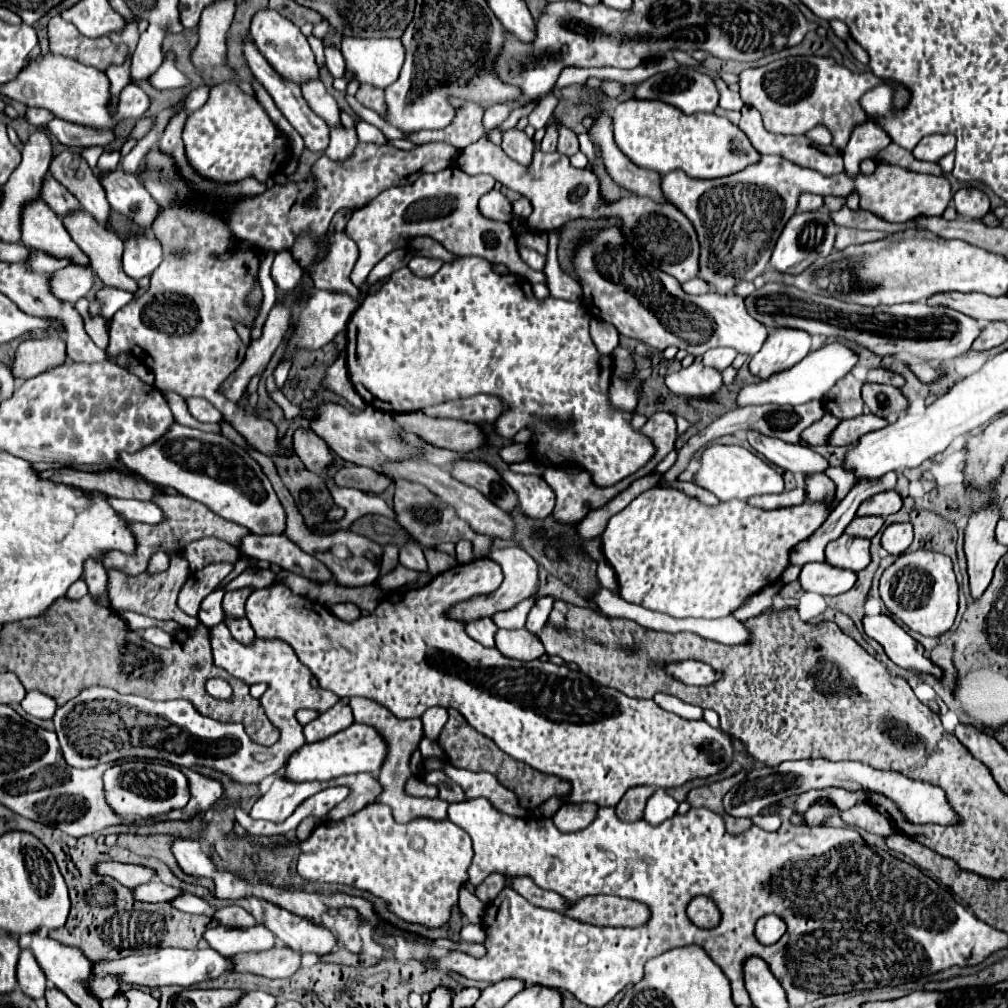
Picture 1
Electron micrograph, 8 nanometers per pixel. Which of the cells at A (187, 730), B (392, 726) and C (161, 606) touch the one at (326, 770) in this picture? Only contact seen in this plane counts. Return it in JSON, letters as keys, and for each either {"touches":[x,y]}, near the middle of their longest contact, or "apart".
{"A":{"touches":[289,756]},"B":{"touches":[380,736]},"C":"apart"}

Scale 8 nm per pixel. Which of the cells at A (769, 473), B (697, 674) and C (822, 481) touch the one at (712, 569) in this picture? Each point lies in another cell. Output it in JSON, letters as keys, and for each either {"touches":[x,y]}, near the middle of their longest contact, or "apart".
{"A":{"touches":[734,498]},"B":"apart","C":{"touches":[818,502]}}

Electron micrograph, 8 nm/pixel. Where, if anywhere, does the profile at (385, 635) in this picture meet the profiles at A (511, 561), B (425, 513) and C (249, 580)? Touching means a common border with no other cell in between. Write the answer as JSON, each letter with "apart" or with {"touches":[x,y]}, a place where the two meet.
{"A":{"touches":[478,594]},"B":{"touches":[482,556]},"C":{"touches":[265,586]}}

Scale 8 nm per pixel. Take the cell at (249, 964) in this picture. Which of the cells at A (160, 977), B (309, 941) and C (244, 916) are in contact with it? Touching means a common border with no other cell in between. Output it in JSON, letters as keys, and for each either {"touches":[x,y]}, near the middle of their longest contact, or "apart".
{"A":{"touches":[233,964]},"B":{"touches":[289,948]},"C":"apart"}

